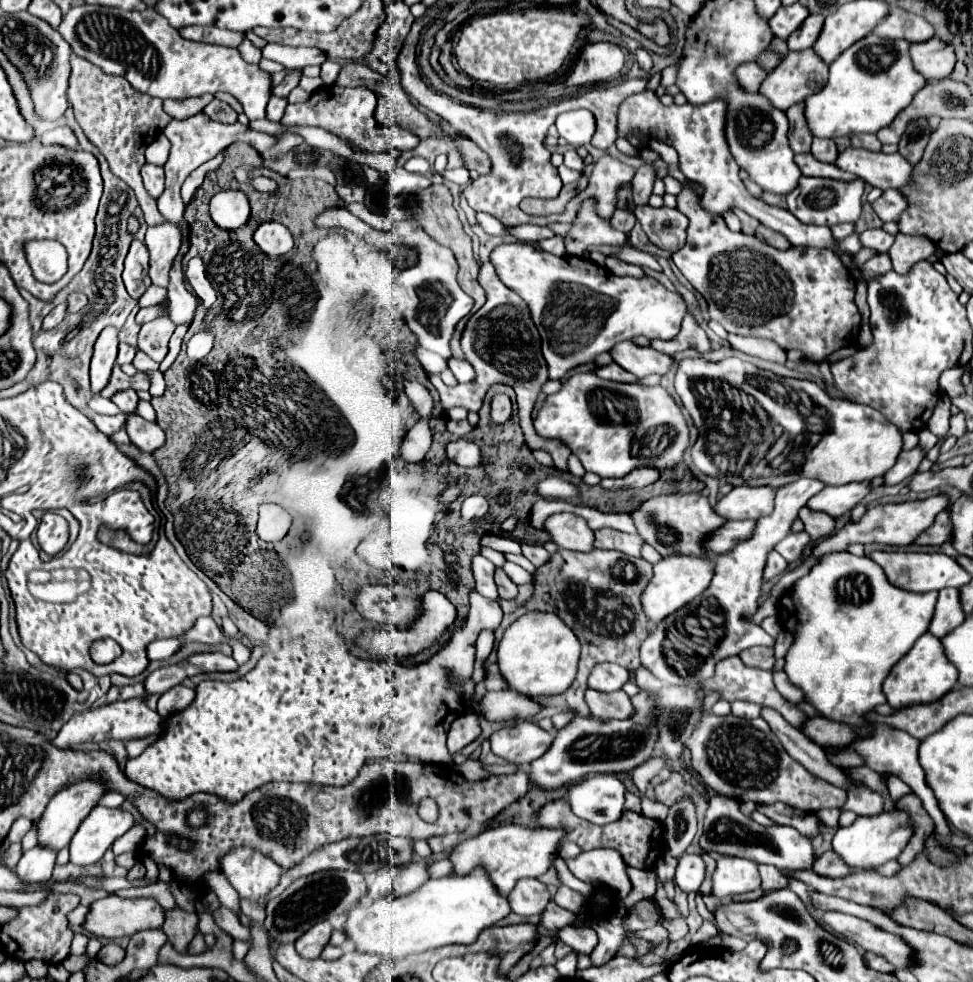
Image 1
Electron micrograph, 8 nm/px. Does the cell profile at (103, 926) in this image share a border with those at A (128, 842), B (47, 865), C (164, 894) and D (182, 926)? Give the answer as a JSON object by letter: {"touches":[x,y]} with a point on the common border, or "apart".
{"A":"apart","B":"apart","C":{"touches":[141,897]},"D":{"touches":[164,918]}}

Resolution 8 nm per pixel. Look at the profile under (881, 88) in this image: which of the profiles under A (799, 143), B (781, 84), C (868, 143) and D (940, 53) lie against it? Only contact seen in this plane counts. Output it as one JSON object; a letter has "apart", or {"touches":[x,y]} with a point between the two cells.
{"A":{"touches":[805,120]},"B":{"touches":[821,88]},"C":{"touches":[862,133]},"D":{"touches":[912,65]}}

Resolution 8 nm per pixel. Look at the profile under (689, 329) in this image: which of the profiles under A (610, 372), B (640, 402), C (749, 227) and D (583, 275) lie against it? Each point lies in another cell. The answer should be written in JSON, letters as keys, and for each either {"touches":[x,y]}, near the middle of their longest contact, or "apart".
{"A":"apart","B":"apart","C":"apart","D":{"touches":[680,328]}}

